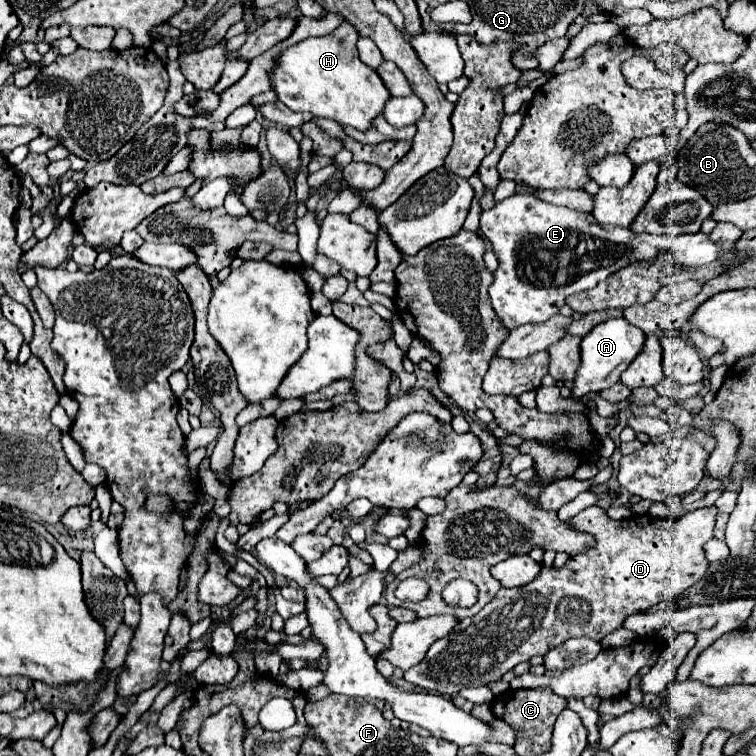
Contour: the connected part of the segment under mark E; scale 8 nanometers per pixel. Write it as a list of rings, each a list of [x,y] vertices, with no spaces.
[[[511,195],[481,213],[479,229],[489,239],[499,267],[493,273],[489,297],[493,309],[509,331],[525,323],[541,323],[559,313],[565,297],[587,291],[631,263],[653,261],[669,253],[679,267],[701,267],[717,259],[717,245],[707,233],[649,235],[623,227],[601,227],[591,213],[551,205],[535,195]]]

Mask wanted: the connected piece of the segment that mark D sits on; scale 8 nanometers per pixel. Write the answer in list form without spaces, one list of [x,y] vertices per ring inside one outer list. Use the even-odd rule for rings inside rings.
[[[597,505],[583,509],[569,523],[597,537],[593,551],[571,557],[563,569],[543,567],[537,579],[523,587],[499,589],[485,609],[459,623],[457,633],[435,641],[425,659],[405,671],[405,679],[431,693],[453,695],[463,687],[497,681],[517,663],[545,655],[571,637],[601,641],[607,633],[619,629],[627,615],[643,613],[661,601],[681,595],[705,575],[709,561],[703,545],[713,539],[715,515],[717,509],[711,505],[677,521],[651,515],[613,521]]]

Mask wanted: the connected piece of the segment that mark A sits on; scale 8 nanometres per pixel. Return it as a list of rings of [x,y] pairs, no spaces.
[[[607,319],[605,323],[597,325],[581,341],[581,367],[577,371],[573,397],[579,399],[587,393],[599,393],[601,389],[607,389],[613,383],[617,383],[621,373],[643,351],[643,345],[645,345],[645,333],[639,327],[631,325],[627,319]]]

